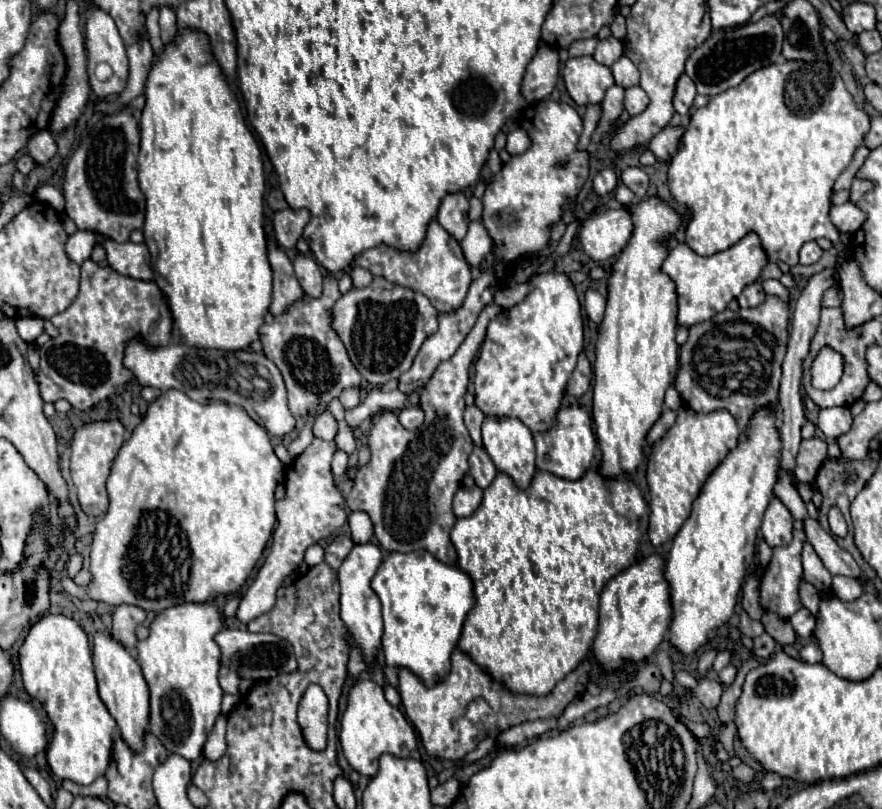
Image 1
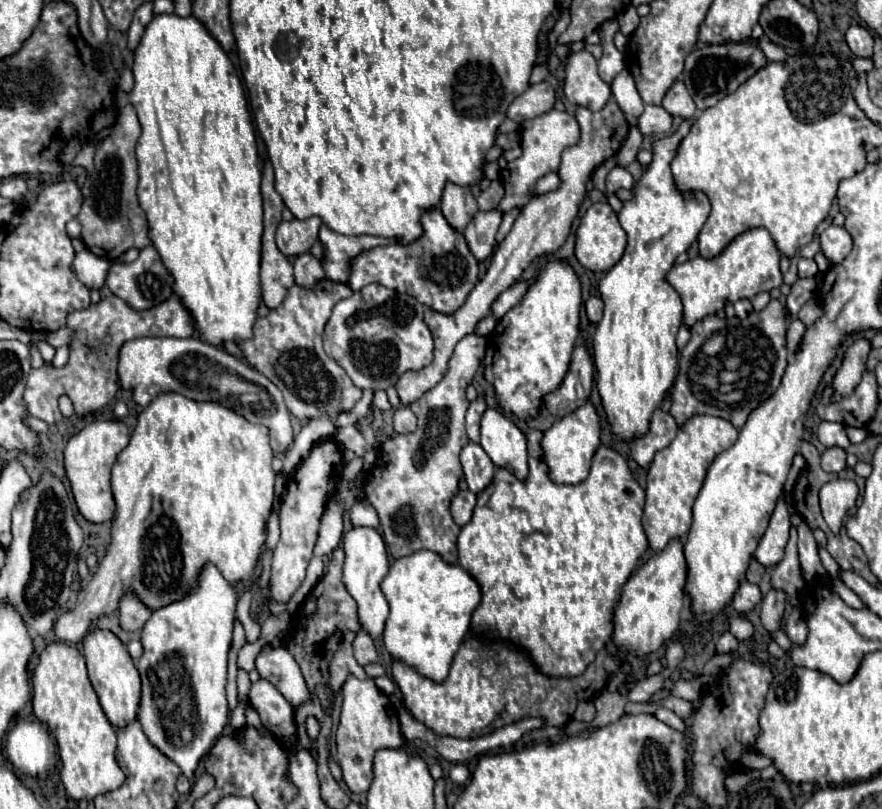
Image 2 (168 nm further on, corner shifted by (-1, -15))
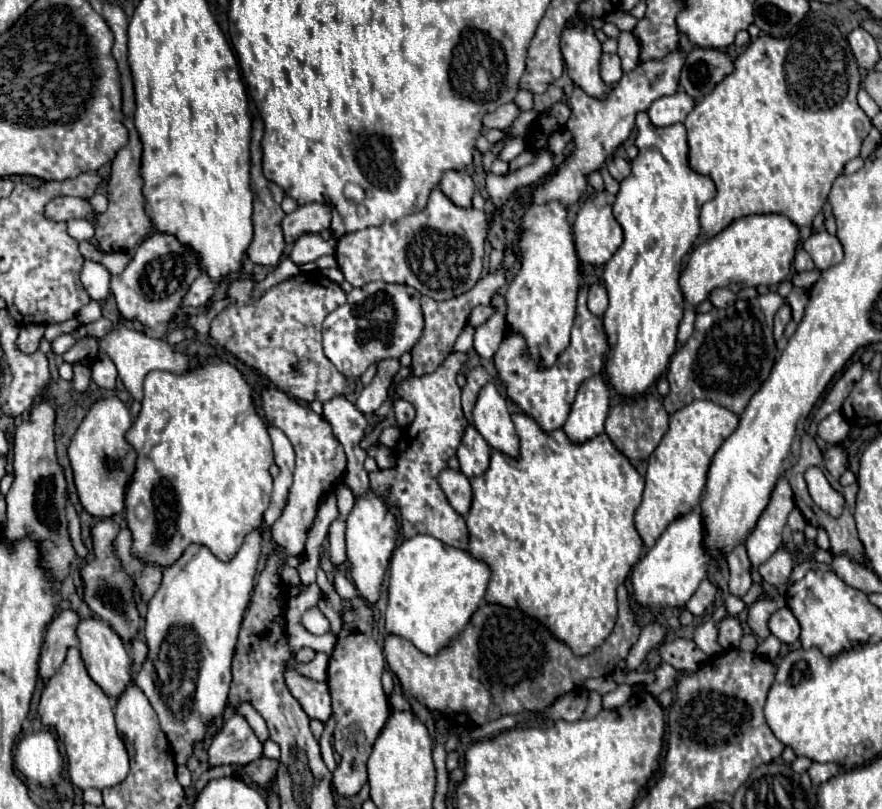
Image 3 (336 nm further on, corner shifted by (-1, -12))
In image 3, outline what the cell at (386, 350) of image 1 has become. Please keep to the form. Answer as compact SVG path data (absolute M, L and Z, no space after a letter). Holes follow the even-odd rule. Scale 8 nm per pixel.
M369 282L361 288L353 288L347 294L345 304L333 310L323 320L323 350L325 356L335 364L335 368L347 378L359 378L369 364L381 362L385 358L399 358L403 352L409 352L423 334L423 312L421 312L421 294L405 284L387 284L387 282Z

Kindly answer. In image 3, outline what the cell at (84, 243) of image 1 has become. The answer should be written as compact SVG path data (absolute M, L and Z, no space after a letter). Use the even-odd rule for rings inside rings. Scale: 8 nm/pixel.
M85 260L85 266L81 270L81 284L95 302L103 302L109 294L109 272L103 268L103 264Z

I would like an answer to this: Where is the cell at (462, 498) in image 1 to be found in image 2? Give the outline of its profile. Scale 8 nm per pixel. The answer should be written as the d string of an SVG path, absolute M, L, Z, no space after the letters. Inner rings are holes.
M459 491L453 497L453 501L451 501L451 517L459 527L463 527L463 525L467 525L471 521L475 501L477 501L477 497L471 491Z

